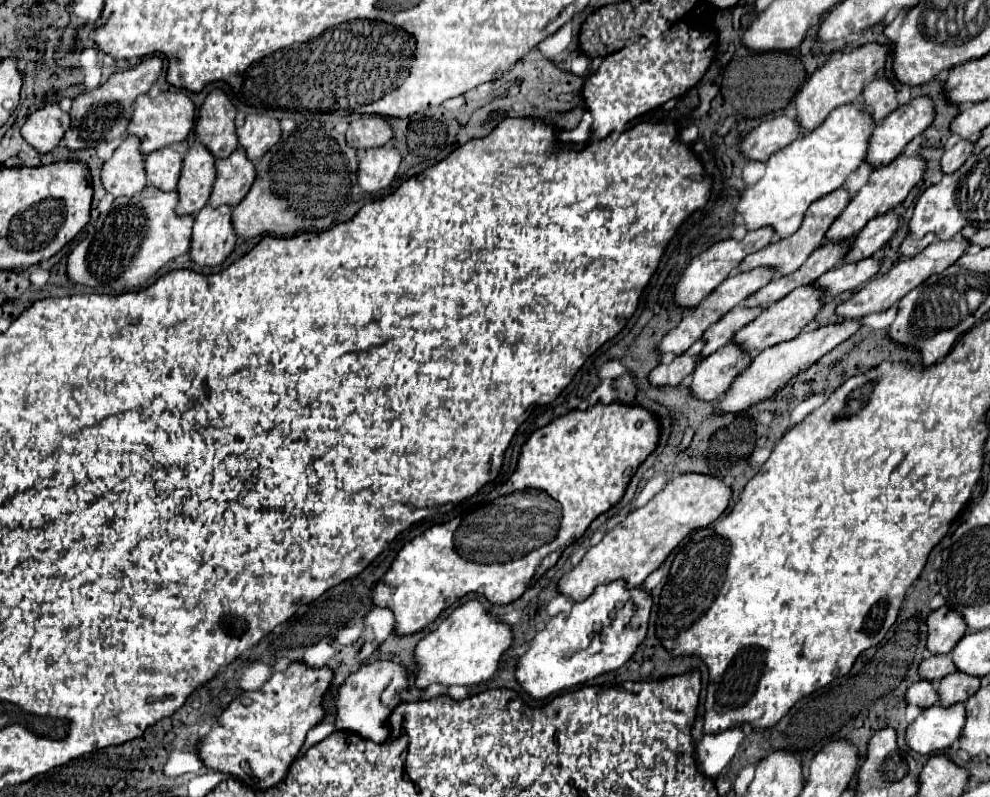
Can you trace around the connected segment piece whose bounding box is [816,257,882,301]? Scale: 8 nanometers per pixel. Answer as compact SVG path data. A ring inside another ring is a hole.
M866 257L858 263L842 263L830 269L826 275L822 275L822 279L818 279L816 285L826 289L826 297L824 297L826 301L830 295L838 297L844 291L856 289L862 283L870 281L874 275L878 275L880 267L882 267L882 261L876 261L876 257Z

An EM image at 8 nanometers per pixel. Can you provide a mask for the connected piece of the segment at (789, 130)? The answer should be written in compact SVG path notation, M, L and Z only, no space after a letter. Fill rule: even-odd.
M774 117L770 121L764 121L760 127L756 127L744 141L742 141L742 153L748 159L766 161L774 151L780 151L780 147L786 147L786 143L792 143L802 133L800 123L796 117Z

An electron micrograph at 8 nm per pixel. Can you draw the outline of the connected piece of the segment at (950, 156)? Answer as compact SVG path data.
M960 141L954 147L946 149L946 153L942 155L942 171L944 173L954 173L956 169L960 169L964 165L964 161L974 153L974 143L970 141Z

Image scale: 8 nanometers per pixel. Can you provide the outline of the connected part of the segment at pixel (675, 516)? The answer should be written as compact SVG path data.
M684 473L674 477L654 499L632 511L618 527L608 531L598 545L590 547L580 565L560 579L558 589L574 601L582 601L586 595L594 593L594 587L616 579L626 579L628 587L642 585L686 535L714 523L728 509L730 501L732 487L724 485L720 477L704 473Z

